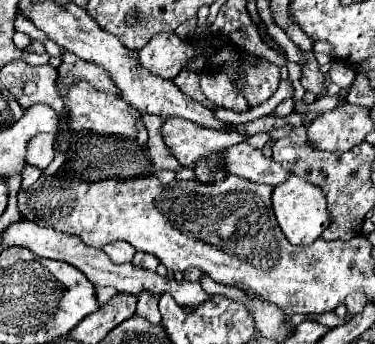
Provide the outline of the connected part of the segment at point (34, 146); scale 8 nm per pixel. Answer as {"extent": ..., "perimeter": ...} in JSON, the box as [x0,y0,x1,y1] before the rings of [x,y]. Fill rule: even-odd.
{"extent":[26,133,54,169],"perimeter":[[[40,133],[30,141],[26,161],[38,169],[46,169],[54,159],[54,137]]]}

